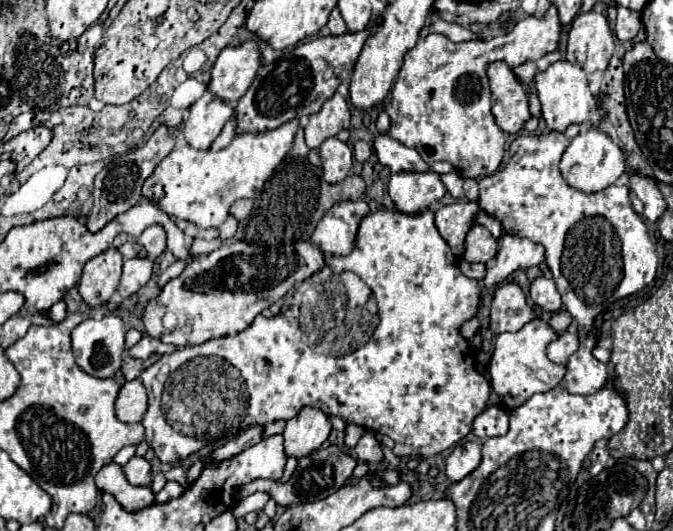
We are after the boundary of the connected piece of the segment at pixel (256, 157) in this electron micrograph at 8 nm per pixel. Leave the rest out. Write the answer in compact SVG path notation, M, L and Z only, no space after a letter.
M291 120L275 130L263 134L241 134L233 142L219 150L195 150L185 144L181 150L169 152L155 172L145 180L143 196L153 198L153 186L161 184L165 196L157 202L169 216L177 216L197 224L199 228L219 228L227 216L229 206L239 198L253 198L273 176L275 168L285 160L293 148L293 138L299 128L299 120Z

